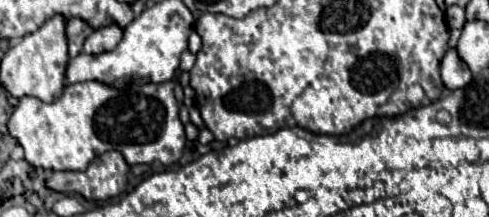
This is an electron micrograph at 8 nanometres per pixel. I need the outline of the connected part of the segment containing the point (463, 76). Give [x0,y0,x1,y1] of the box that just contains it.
[441,48,471,90]

